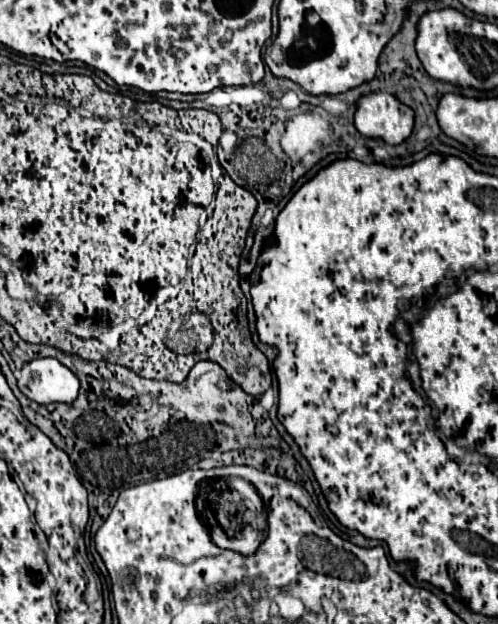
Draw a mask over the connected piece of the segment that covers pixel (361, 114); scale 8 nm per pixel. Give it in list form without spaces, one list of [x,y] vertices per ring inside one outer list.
[[[370,93],[358,101],[354,123],[364,137],[400,145],[412,133],[414,111],[402,105],[392,93]]]

